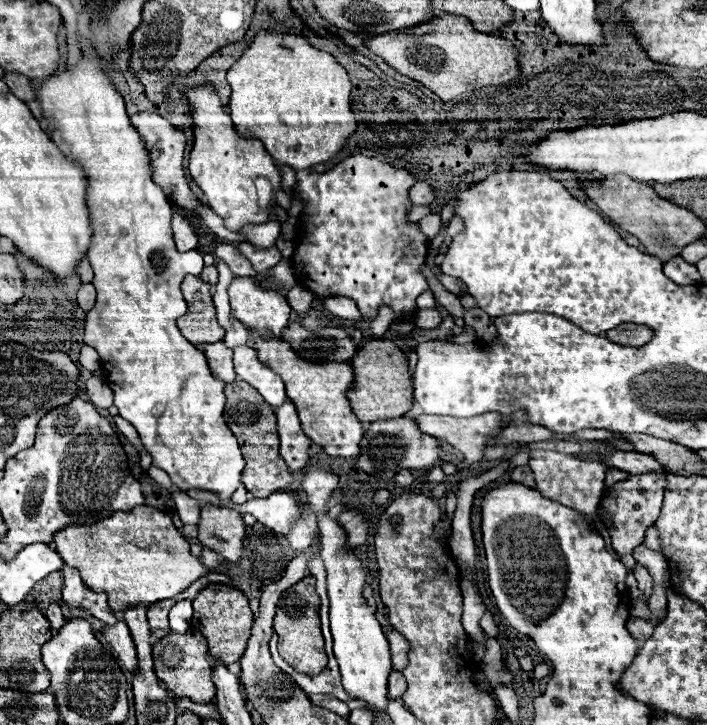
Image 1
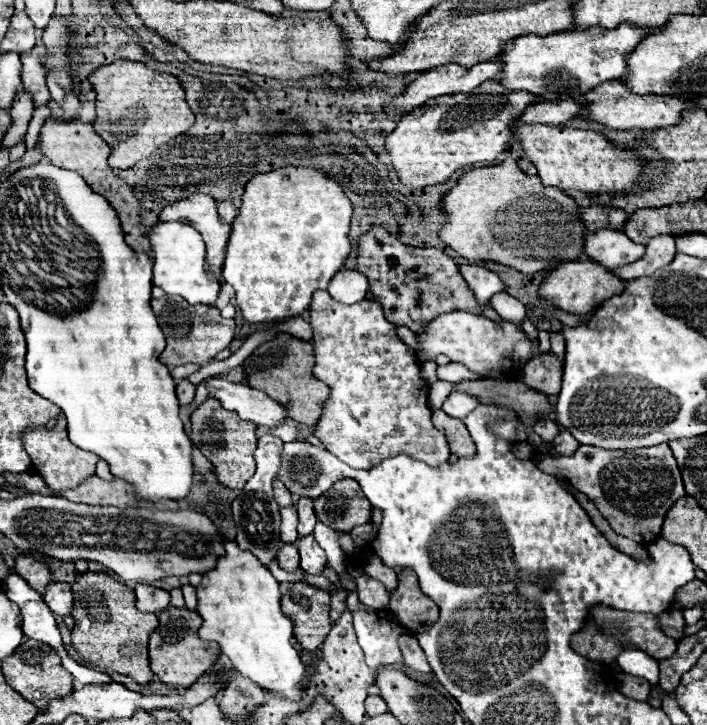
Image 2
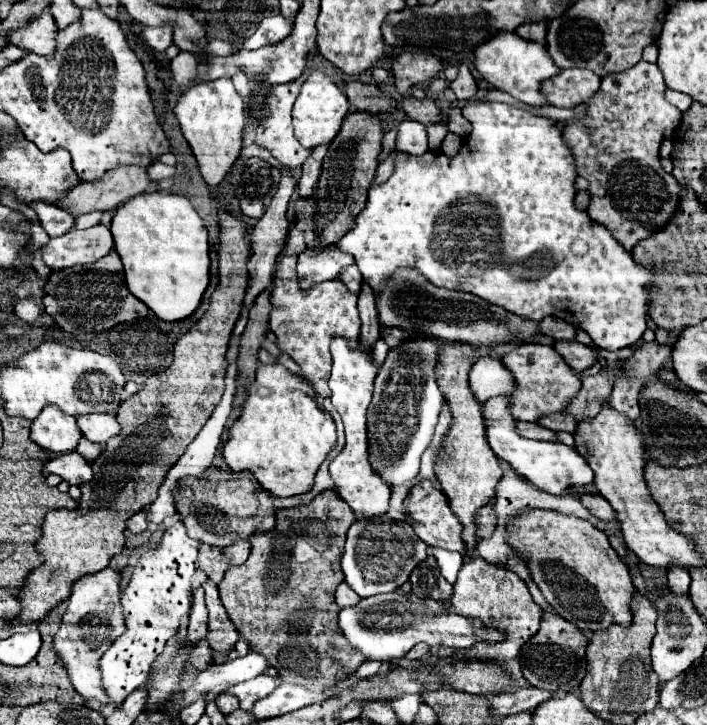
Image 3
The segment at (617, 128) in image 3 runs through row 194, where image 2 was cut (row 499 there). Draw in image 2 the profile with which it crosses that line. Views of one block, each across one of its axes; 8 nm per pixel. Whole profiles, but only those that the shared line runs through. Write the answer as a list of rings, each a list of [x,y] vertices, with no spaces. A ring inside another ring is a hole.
[[[668,444],[638,450],[602,450],[594,446],[580,446],[572,456],[540,460],[538,468],[548,474],[566,476],[574,488],[584,492],[596,504],[616,534],[626,536],[638,544],[654,542],[660,536],[668,508],[686,496],[680,468]]]

